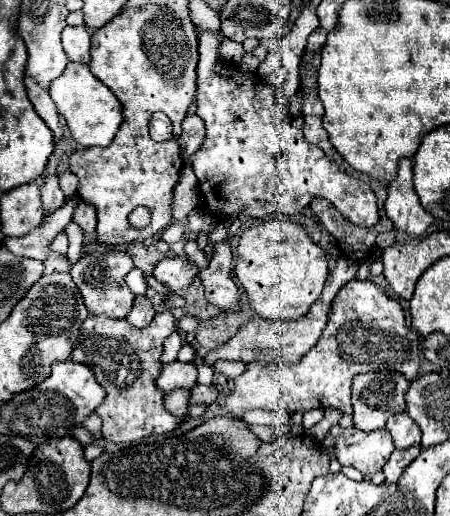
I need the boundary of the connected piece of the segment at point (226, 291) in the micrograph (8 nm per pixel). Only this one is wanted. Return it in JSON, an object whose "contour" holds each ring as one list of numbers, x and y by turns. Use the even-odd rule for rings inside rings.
{"contour":[[221,242,213,248,213,258,209,260,209,266,203,268,197,276,209,304,221,308,223,312,239,310,241,296,239,288,231,280,231,246,227,242]]}

